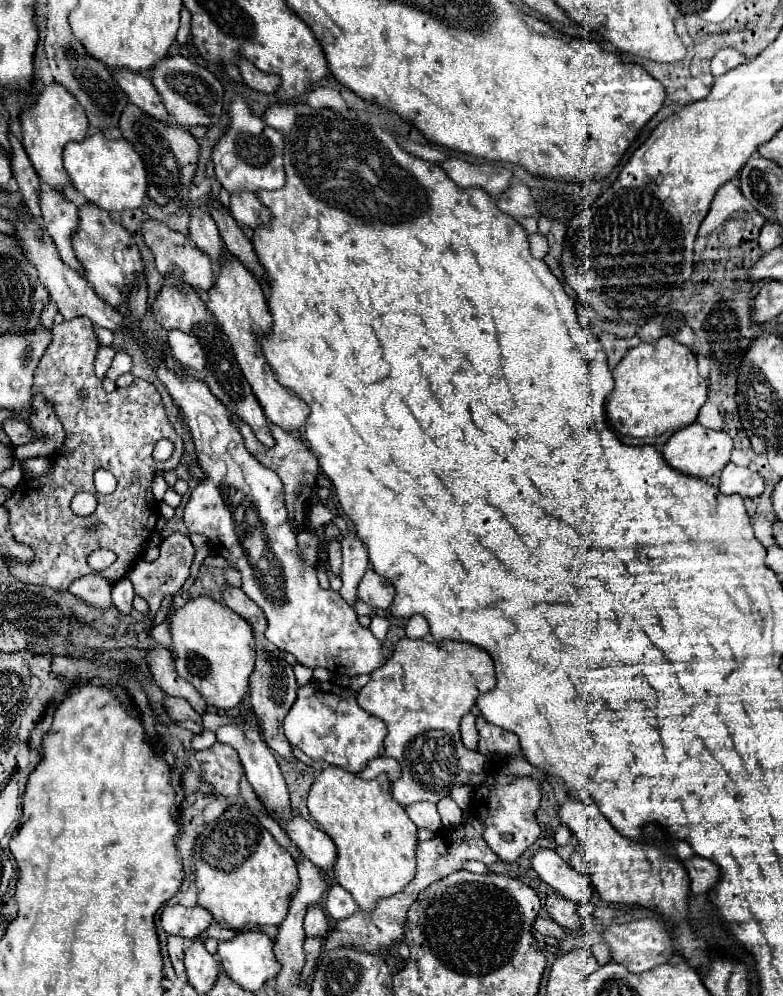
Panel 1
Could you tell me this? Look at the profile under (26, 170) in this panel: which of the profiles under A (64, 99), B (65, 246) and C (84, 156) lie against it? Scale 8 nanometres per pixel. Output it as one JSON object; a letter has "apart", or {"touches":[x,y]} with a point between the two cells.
{"A":{"touches":[33,166]},"B":{"touches":[39,201]},"C":"apart"}

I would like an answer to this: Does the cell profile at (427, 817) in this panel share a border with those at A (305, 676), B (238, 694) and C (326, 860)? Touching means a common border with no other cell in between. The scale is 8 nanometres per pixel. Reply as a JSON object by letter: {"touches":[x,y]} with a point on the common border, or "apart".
{"A":"apart","B":"apart","C":"apart"}

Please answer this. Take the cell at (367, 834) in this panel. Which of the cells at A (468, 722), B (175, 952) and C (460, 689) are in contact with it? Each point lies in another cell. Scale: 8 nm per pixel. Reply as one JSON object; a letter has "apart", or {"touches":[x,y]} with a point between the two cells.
{"A":"apart","B":"apart","C":{"touches":[395,798]}}

